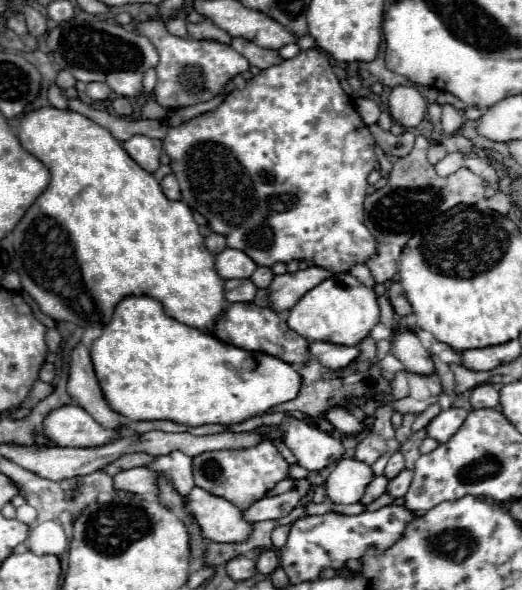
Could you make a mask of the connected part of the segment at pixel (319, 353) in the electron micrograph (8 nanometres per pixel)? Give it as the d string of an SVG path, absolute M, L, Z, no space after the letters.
M312 341L308 345L308 351L318 363L322 363L324 367L330 367L330 369L342 369L354 357L358 357L356 347L346 347L346 345L326 343L326 341Z

